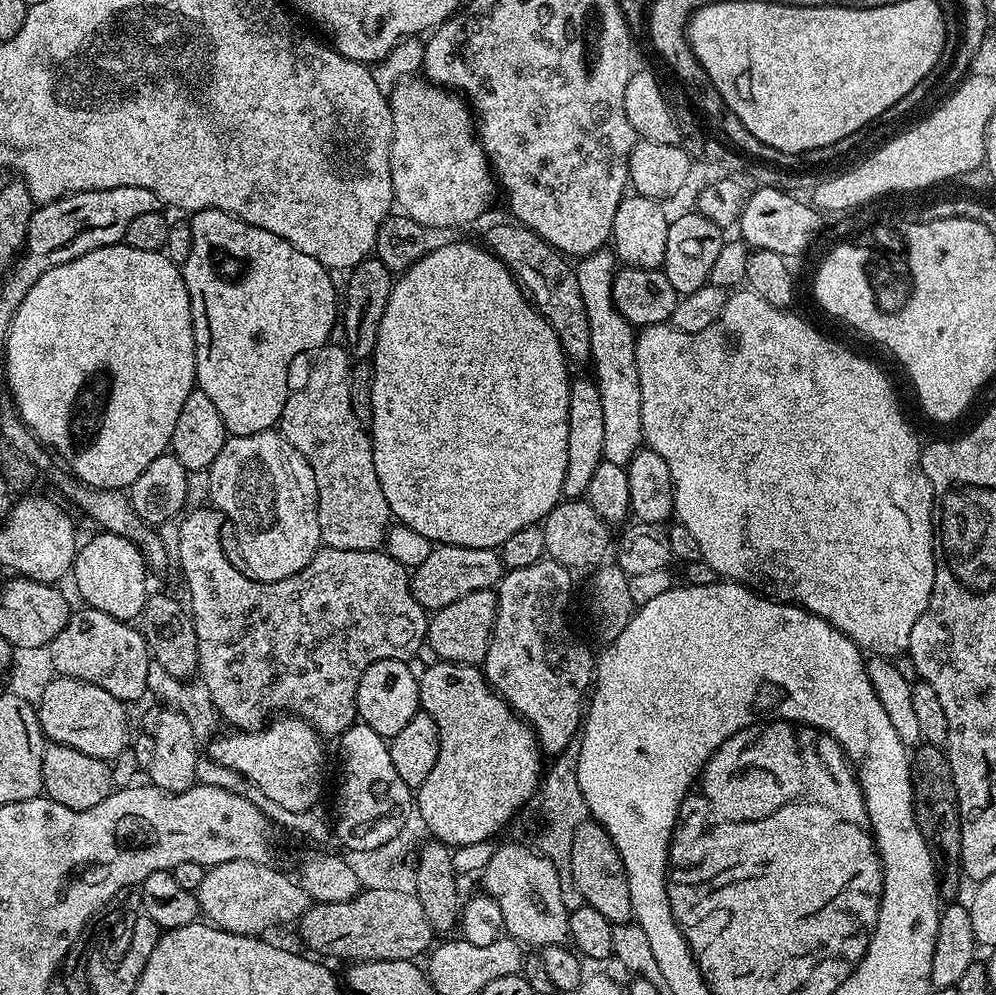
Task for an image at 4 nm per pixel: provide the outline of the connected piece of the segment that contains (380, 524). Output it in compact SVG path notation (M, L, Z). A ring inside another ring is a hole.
M329 342L323 348L316 349L311 357L312 369L308 372L308 377L304 380L304 385L300 389L293 391L289 395L286 406L280 415L279 431L287 438L289 442L299 452L304 455L306 462L310 462L310 466L314 470L314 482L318 486L318 526L320 527L320 539L329 548L341 548L342 550L376 550L384 543L384 535L388 533L390 521L393 519L392 511L388 508L386 502L386 494L382 494L382 486L378 486L378 474L374 470L374 454L372 453L372 437L358 422L358 418L354 414L354 406L350 406L350 374L354 363L353 357L350 355L347 347L338 345L335 342Z

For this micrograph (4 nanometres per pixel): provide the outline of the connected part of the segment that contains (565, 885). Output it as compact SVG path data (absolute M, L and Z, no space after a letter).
M568 748L559 753L552 765L547 765L546 771L542 776L542 787L539 789L539 799L544 799L544 824L534 841L535 847L540 855L550 862L554 862L554 870L558 870L558 878L562 886L562 902L566 902L569 910L583 906L584 899L582 894L574 886L574 878L570 870L570 846L574 846L574 830L588 816L588 807L582 798L582 790L578 786L578 758L577 749Z

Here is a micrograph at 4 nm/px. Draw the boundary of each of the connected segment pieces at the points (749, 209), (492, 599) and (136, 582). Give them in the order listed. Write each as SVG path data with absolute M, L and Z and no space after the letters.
M764 186L749 193L740 215L738 234L753 249L769 249L771 253L793 258L809 246L810 238L822 227L819 209L778 188Z
M491 588L474 590L474 594L466 594L466 598L458 598L458 602L450 602L450 606L435 609L431 613L427 647L432 647L432 652L436 655L433 657L440 662L483 665L495 621L496 592Z
M100 530L88 541L79 545L76 560L71 569L71 579L76 579L76 592L83 603L94 610L102 610L102 614L110 614L110 618L135 621L140 615L150 595L148 575L150 569L144 562L144 555L134 542L122 538L118 534Z

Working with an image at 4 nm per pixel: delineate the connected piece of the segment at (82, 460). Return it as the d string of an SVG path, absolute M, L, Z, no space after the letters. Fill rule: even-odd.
M123 242L99 248L90 254L82 254L82 258L74 258L74 262L66 262L62 266L46 270L46 274L42 274L42 278L38 278L38 282L30 286L26 298L22 298L18 310L12 316L8 338L3 341L2 348L4 372L8 375L8 388L12 391L10 400L16 405L22 422L26 422L30 431L60 457L72 475L92 488L131 489L132 484L142 474L142 470L146 470L146 466L150 466L154 458L169 451L178 414L182 414L182 405L197 387L192 307L183 271L174 262L170 262L170 258L163 252L134 250Z

